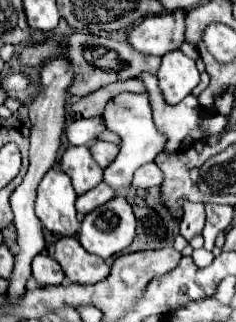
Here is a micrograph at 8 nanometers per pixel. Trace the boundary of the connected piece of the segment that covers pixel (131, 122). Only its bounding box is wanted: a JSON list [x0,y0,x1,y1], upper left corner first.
[103,92,167,191]

